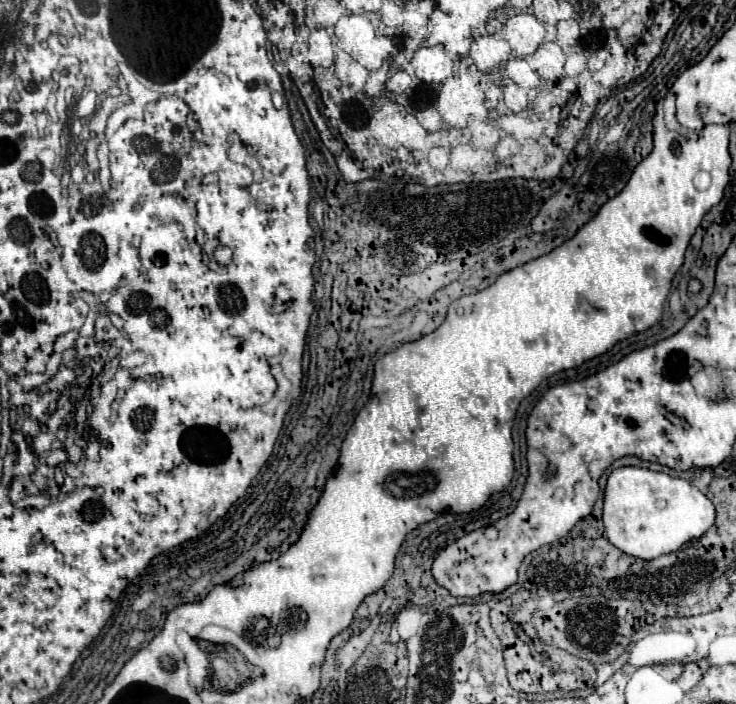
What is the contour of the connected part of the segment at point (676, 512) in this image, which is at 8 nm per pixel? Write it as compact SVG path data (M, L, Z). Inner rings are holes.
M621 467L607 479L603 523L605 537L617 549L649 561L685 549L691 541L703 537L715 523L715 507L697 487L679 477L641 467Z

